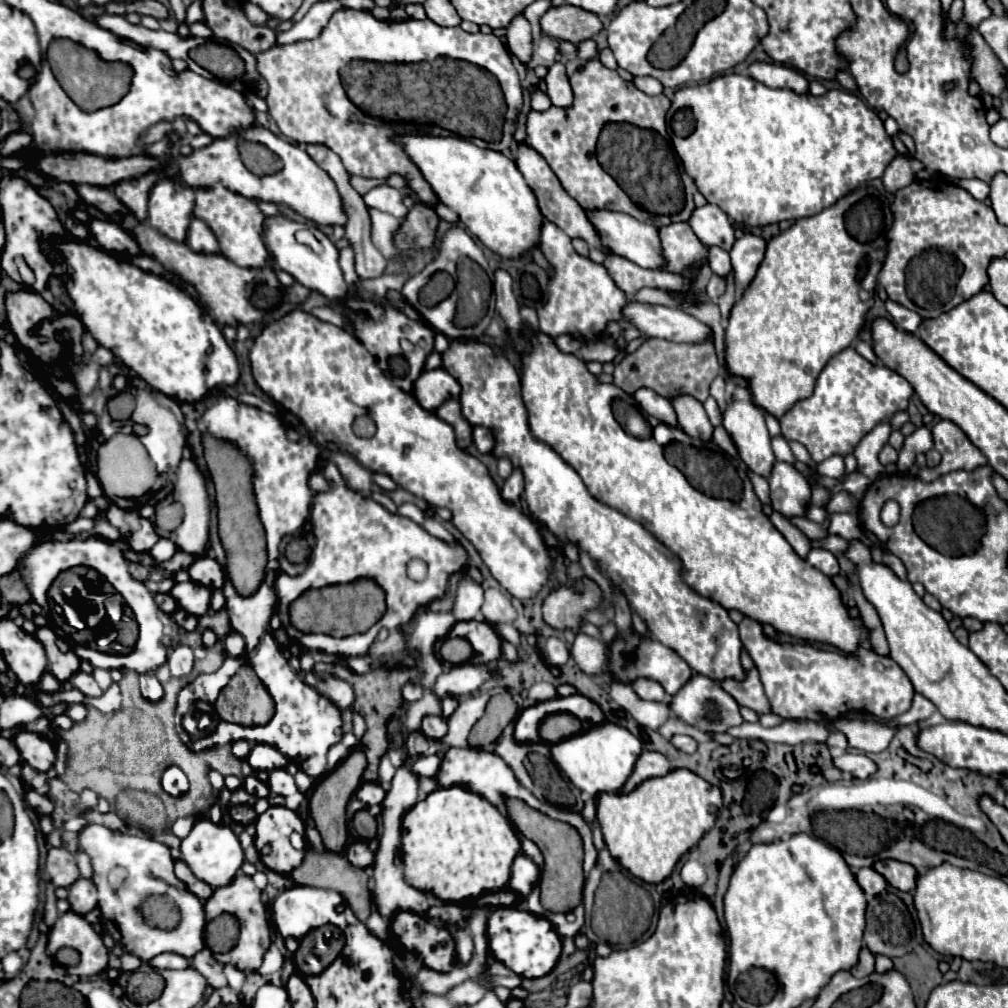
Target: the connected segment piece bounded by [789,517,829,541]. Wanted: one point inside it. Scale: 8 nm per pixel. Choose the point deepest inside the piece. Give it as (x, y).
(815, 531)

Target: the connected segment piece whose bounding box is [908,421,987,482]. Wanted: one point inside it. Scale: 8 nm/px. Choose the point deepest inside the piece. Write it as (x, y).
(958, 452)

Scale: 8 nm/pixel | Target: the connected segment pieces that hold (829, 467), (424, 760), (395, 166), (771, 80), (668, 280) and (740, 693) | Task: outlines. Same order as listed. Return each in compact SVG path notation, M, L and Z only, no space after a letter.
M829 457L817 465L825 477L841 477L841 457Z
M419 755L419 757L405 757L403 761L405 765L409 765L409 769L413 769L413 773L423 775L423 777L435 777L439 771L439 763L441 757L439 755Z
M339 9L317 39L299 41L293 45L275 45L263 53L257 53L255 61L259 75L269 85L269 93L265 97L269 115L287 139L295 143L319 143L329 147L341 157L345 169L351 175L387 179L389 175L397 173L407 181L409 189L415 191L417 201L435 207L439 203L435 191L425 181L417 165L407 157L403 147L395 143L397 133L383 121L379 123L377 119L361 113L349 101L349 97L345 97L337 73L341 65L345 65L345 61L353 59L383 63L419 63L433 61L437 57L469 61L487 69L499 79L505 99L509 99L505 115L505 135L511 137L515 133L515 119L523 107L523 91L517 69L513 67L505 45L493 33L471 35L465 33L461 27L439 27L431 19L379 21L369 11Z
M753 63L749 67L749 75L767 87L777 87L777 89L791 89L799 95L809 93L809 81L805 79L803 73L783 67L779 63Z
M607 255L603 265L605 265L609 277L615 281L615 285L629 299L643 287L659 287L659 289L673 289L673 291L685 289L685 279L681 275L665 271L665 269L663 271L641 269L635 263L627 261L625 257L619 257L619 255Z
M753 667L747 673L745 681L735 681L735 679L725 679L721 681L721 687L741 705L749 707L755 713L771 713L769 709L769 699L763 693L763 685L759 681L758 670Z

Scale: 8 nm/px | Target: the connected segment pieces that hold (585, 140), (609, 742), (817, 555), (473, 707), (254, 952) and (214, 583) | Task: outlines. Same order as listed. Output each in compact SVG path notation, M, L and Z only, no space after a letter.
M589 59L583 63L581 69L573 73L573 107L569 109L557 109L551 107L545 113L531 111L527 119L527 145L535 149L551 167L551 171L557 175L561 181L563 189L585 209L585 211L595 211L595 209L607 209L607 211L619 211L619 213L629 213L631 217L653 223L660 228L674 222L688 222L691 211L695 209L693 195L697 191L695 183L682 167L679 168L681 179L685 189L685 206L681 213L675 215L651 215L641 207L633 205L629 197L625 197L625 191L605 173L601 165L597 165L597 157L593 157L593 149L597 143L597 133L601 133L602 128L607 123L629 123L640 128L651 129L661 136L667 136L666 113L669 109L669 99L665 95L655 95L649 97L643 91L639 91L633 83L623 81L617 71L607 69L601 65L599 59Z
M601 723L597 729L589 729L575 737L563 739L551 747L551 755L561 771L569 777L569 781L579 787L583 793L597 795L597 793L619 793L633 773L637 755L641 753L641 741L621 725L615 723Z
M813 547L811 553L807 555L807 561L809 561L815 569L819 569L823 575L827 575L827 577L833 577L833 575L841 573L841 567L839 567L839 563L837 563L837 557L835 557L831 551L827 551L827 549Z
M479 693L475 697L467 697L459 703L455 713L447 717L447 735L441 739L441 747L467 747L467 737L469 729L475 725L475 721L483 715L485 705L487 705L489 693Z
M237 873L229 885L215 889L213 895L205 901L205 917L211 919L214 914L216 916L216 913L217 916L218 913L233 913L241 923L241 937L239 937L239 943L229 953L215 955L215 959L219 963L233 965L239 971L259 969L261 961L263 961L263 953L271 945L271 931L269 931L269 923L267 923L267 911L265 911L265 905L261 901L261 891L255 887L253 879L243 875L243 873Z
M199 557L189 567L189 577L191 577L191 581L205 585L207 589L221 589L225 583L225 573L223 573L221 565L211 557Z

